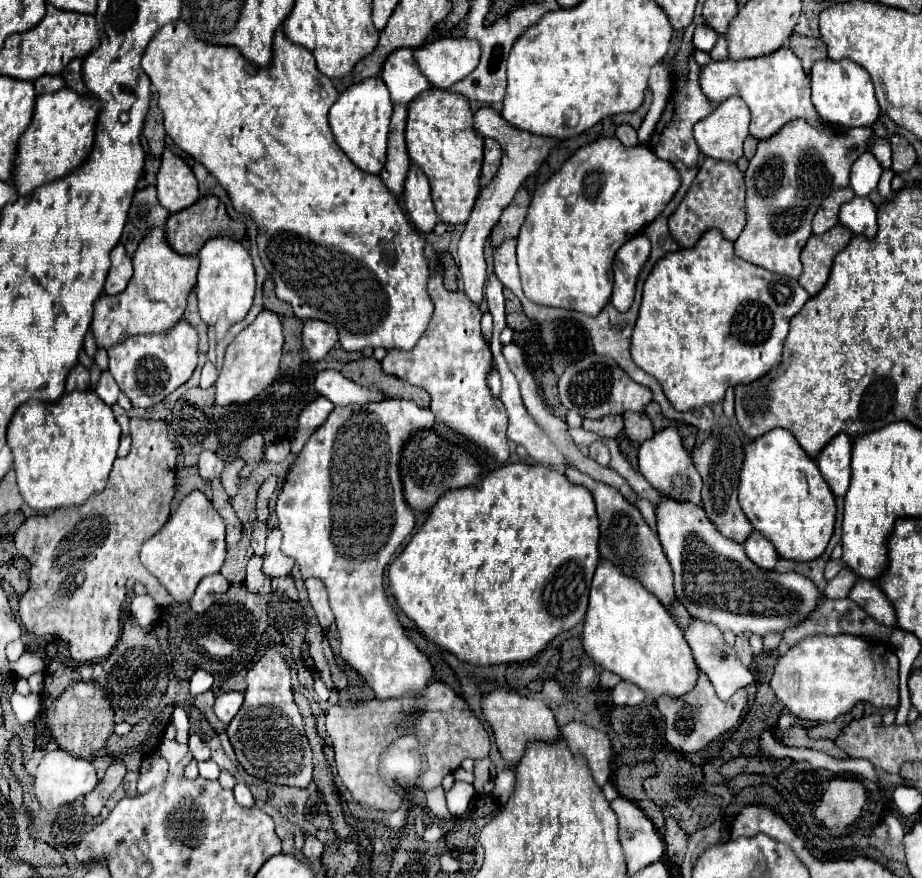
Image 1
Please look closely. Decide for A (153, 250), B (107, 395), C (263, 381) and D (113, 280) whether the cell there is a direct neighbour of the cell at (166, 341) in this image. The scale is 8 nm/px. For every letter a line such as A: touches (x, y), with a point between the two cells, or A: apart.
A: touches (144, 334)
B: touches (115, 381)
C: apart
D: apart

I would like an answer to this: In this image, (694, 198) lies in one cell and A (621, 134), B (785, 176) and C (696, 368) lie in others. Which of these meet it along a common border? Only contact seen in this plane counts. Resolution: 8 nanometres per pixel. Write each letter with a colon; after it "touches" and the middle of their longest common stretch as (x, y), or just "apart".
A: apart
B: touches (744, 206)
C: touches (705, 231)

